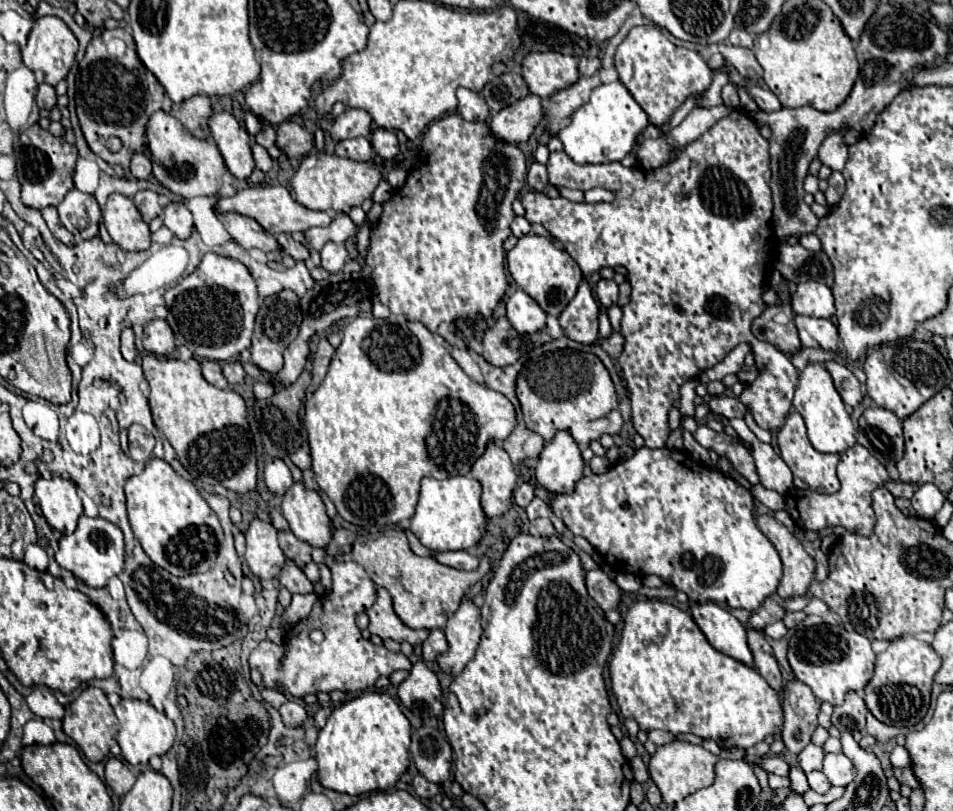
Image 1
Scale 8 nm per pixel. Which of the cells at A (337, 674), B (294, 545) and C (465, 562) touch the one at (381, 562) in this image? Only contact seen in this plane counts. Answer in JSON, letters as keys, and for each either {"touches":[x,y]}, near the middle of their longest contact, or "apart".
{"A":{"touches":[363,569]},"B":"apart","C":{"touches":[455,567]}}

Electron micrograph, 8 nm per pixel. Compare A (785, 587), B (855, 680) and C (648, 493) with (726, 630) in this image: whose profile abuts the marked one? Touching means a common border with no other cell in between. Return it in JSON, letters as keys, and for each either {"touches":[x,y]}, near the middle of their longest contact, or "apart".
{"A":"apart","B":"apart","C":{"touches":[709,601]}}

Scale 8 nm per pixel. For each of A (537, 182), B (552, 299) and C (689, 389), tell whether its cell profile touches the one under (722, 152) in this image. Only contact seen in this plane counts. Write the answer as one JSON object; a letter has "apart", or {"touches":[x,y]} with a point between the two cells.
{"A":{"touches":[547,174]},"B":{"touches":[570,255]},"C":{"touches":[682,385]}}

